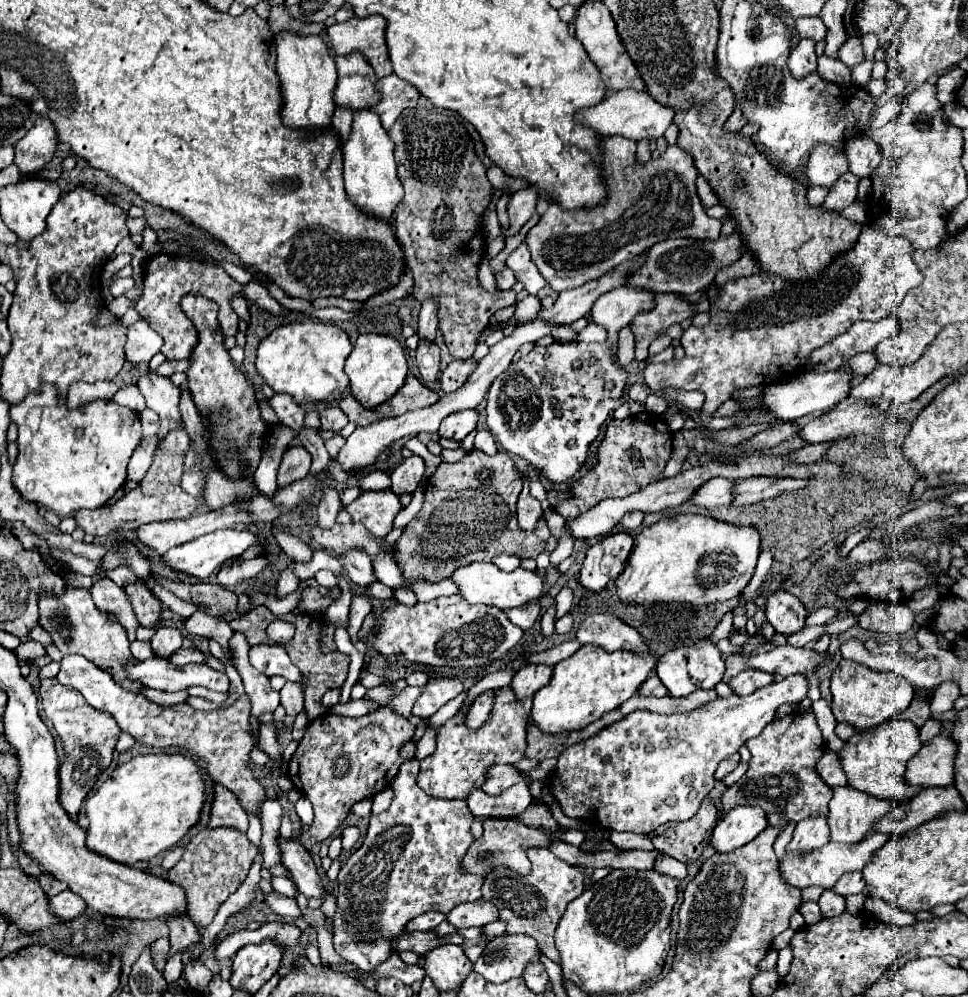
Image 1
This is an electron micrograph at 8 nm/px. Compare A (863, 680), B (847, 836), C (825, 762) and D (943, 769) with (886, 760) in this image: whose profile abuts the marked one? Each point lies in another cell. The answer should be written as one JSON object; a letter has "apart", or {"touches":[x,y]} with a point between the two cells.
{"A":{"touches":[880,723]},"B":{"touches":[868,793]},"C":{"touches":[841,768]},"D":{"touches":[906,767]}}

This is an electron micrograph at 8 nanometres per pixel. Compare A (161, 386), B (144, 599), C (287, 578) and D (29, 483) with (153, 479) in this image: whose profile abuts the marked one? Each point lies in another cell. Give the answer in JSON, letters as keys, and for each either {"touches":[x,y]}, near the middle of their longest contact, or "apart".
{"A":{"touches":[173,429]},"B":"apart","C":"apart","D":{"touches":[90,508]}}

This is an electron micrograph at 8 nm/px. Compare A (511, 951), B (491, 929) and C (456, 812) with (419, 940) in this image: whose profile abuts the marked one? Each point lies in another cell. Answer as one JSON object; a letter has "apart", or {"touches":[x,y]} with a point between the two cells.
{"A":"apart","B":"apart","C":{"touches":[395,941]}}

